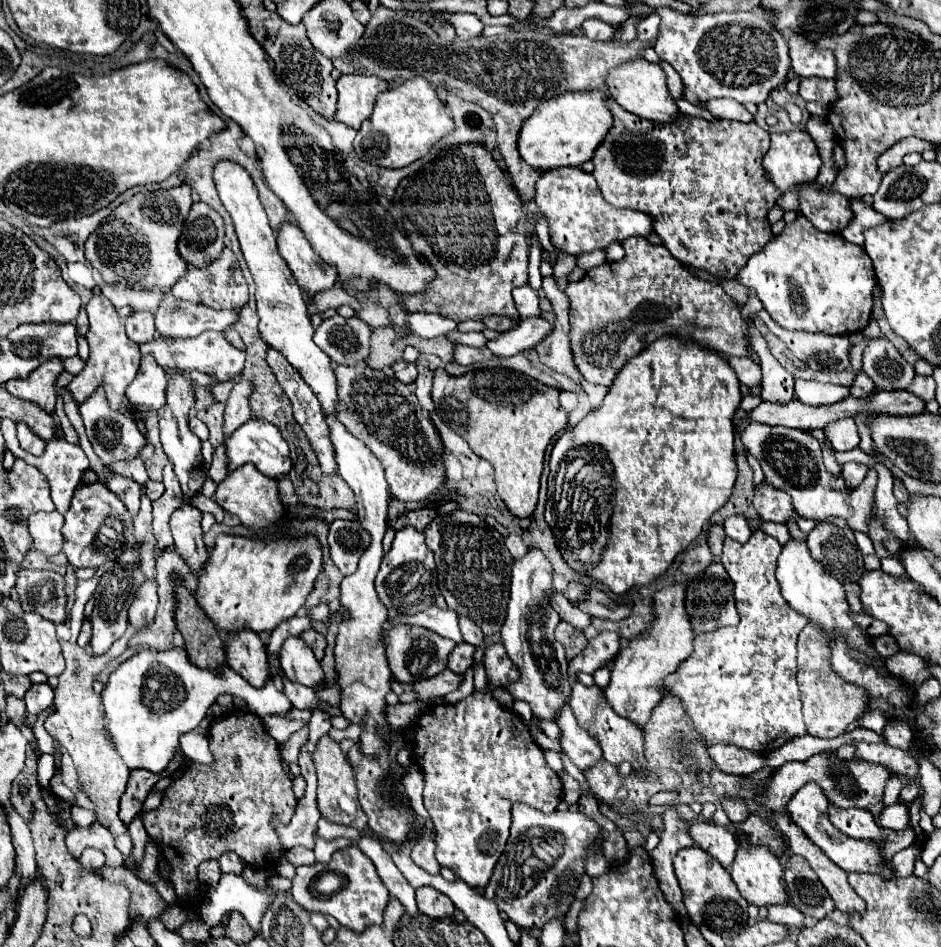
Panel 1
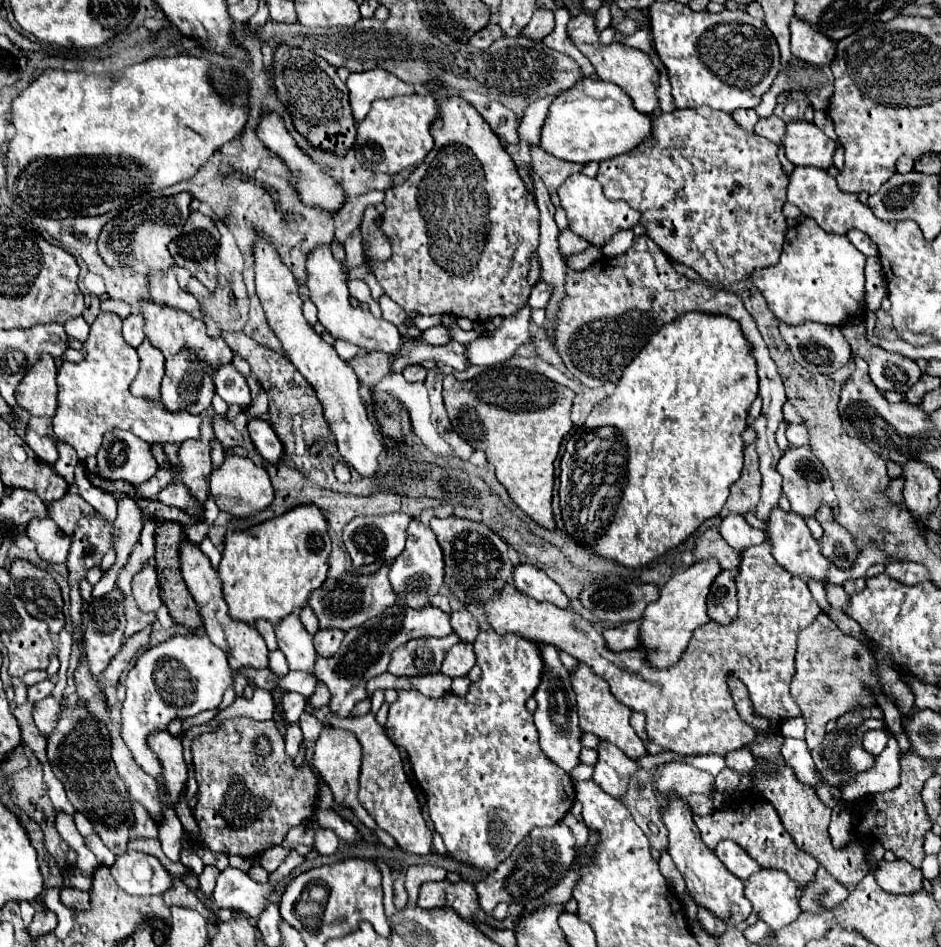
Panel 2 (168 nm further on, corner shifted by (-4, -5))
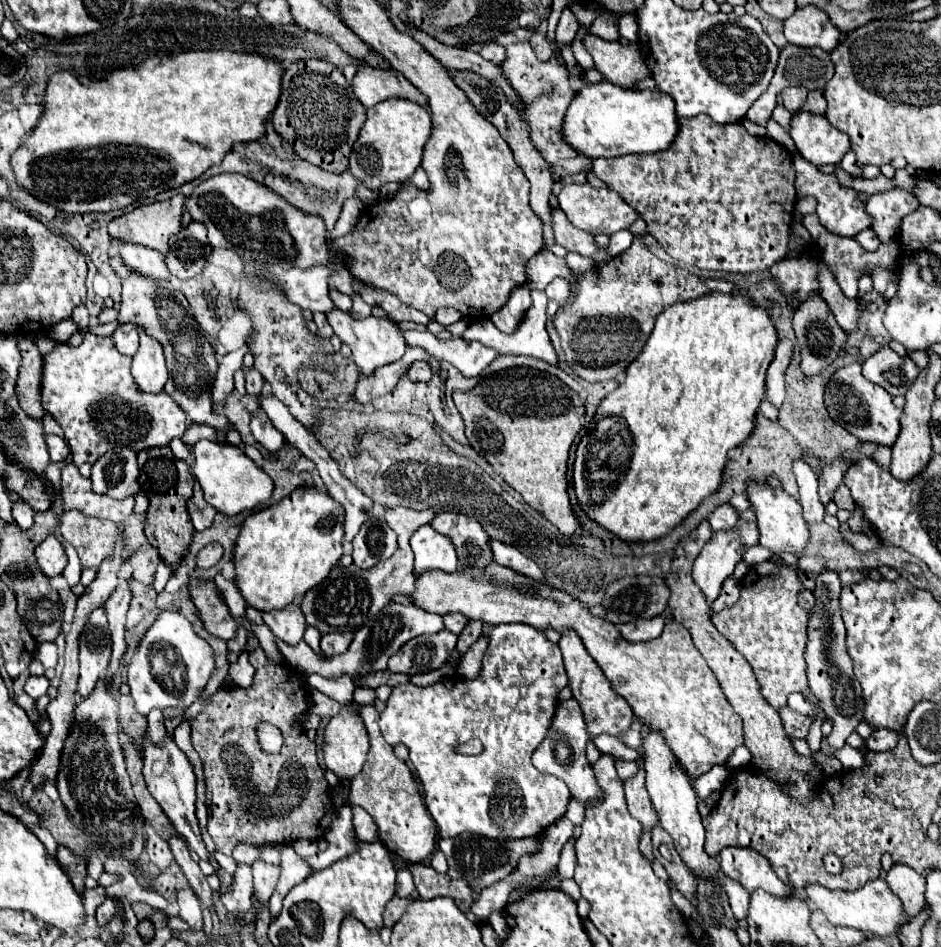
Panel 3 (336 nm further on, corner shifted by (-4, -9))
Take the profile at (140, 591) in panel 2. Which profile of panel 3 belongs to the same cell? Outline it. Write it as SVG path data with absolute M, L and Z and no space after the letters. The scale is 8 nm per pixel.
M147 545L147 549L139 549L131 555L129 563L133 567L133 577L141 583L153 583L153 575L155 575L155 569L159 565L159 553L157 549L153 549L151 545Z

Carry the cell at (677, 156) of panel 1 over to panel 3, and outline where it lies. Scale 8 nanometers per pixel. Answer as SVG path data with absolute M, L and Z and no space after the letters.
M707 115L679 119L679 133L669 149L617 159L599 157L593 161L593 171L647 221L647 231L675 261L705 271L753 273L769 269L787 257L787 241L797 203L791 153L771 137L749 135L741 123L719 125Z

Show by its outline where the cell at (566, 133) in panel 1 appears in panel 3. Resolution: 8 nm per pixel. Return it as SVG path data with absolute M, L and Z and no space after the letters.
M601 81L597 85L587 83L583 89L579 89L577 97L571 101L565 123L563 123L563 137L567 143L571 143L581 155L585 157L619 157L629 153L655 153L667 149L677 135L677 113L673 99L667 97L667 93L661 93L659 89L621 89L619 85L613 85L609 81Z

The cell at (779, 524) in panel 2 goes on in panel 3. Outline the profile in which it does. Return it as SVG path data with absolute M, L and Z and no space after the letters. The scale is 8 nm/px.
M749 481L747 487L747 499L751 503L751 507L755 509L755 517L757 517L757 525L759 525L759 533L761 539L759 543L767 549L771 549L773 553L779 551L789 551L799 555L809 539L809 531L807 531L807 523L803 521L801 515L801 505L783 489L773 489L767 483L757 483L757 481Z

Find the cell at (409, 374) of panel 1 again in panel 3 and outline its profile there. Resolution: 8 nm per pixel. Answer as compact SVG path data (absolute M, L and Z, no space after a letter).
M415 361L413 365L411 365L411 369L409 369L409 379L411 381L429 381L431 379L431 375L433 375L433 371L431 371L431 365L429 365L429 361Z

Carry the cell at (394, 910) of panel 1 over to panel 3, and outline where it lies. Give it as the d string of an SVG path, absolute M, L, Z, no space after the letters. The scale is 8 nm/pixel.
M407 869L397 871L397 897L413 897L413 875Z

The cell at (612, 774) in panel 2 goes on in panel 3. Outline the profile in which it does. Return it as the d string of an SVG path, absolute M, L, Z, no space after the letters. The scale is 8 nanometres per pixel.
M637 773L637 777L625 781L623 785L625 785L625 799L629 813L643 825L643 829L659 827L657 813L653 813L653 805L645 789L645 773Z

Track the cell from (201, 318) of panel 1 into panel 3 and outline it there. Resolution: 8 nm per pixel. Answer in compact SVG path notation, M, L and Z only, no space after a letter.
M113 241L119 247L123 261L141 275L153 279L169 279L169 269L163 261L163 255L155 249L145 249L143 245L133 245L131 241Z

